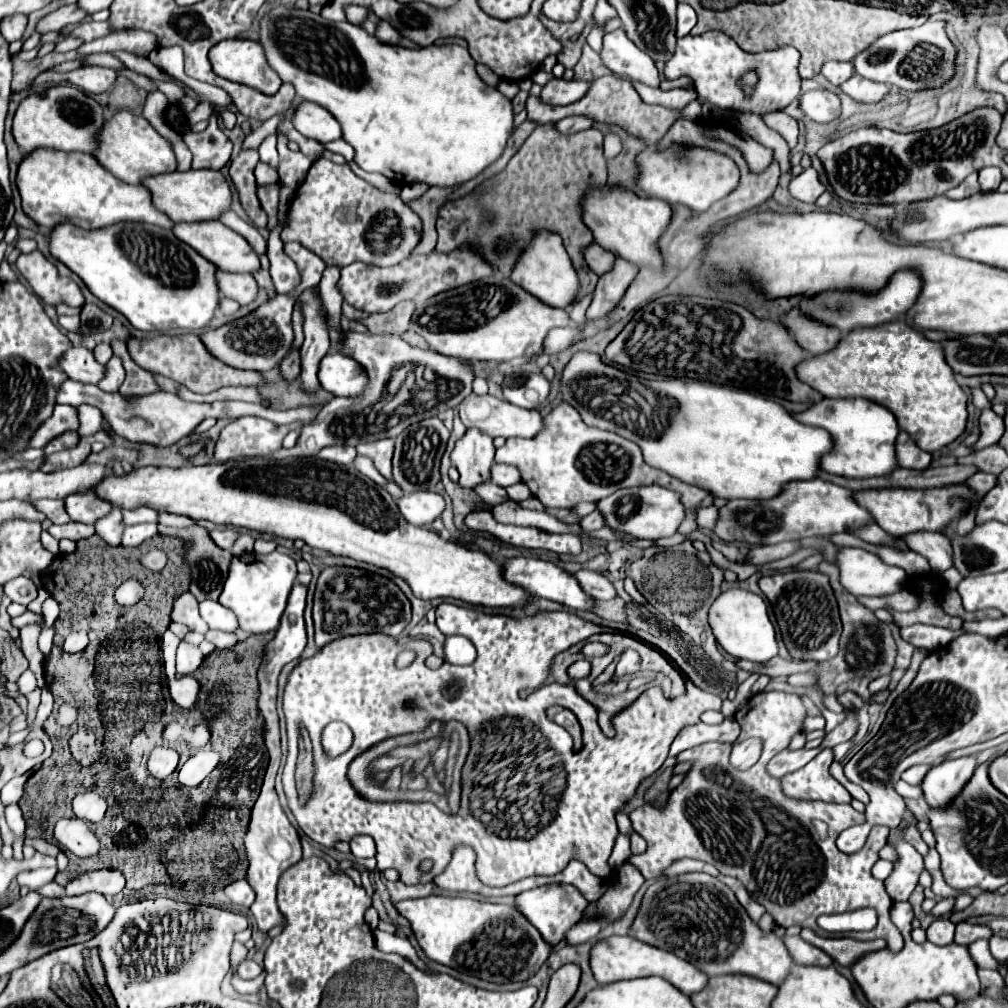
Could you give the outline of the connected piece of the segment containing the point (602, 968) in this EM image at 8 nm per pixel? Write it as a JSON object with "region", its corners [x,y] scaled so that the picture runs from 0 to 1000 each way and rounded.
{"region":[[[604,929],[596,935],[590,935],[584,944],[584,956],[586,956],[588,970],[594,976],[628,972],[628,970],[638,970],[638,968],[656,968],[682,988],[691,982],[697,982],[697,978],[701,976],[701,968],[695,962],[689,962],[689,958],[686,958],[684,954],[678,954],[676,950],[670,950],[670,946],[638,937],[626,929]]]}

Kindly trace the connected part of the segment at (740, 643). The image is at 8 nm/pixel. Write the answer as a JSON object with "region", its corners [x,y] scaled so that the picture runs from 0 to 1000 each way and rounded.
{"region":[[[723,583],[711,591],[711,595],[703,603],[703,621],[713,637],[713,641],[725,649],[727,653],[739,653],[745,657],[761,657],[771,651],[771,635],[769,623],[761,611],[761,599],[755,591],[737,585]]]}

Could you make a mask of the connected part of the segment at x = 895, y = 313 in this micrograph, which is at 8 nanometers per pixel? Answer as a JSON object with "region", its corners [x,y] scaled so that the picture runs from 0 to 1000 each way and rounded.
{"region":[[[894,268],[882,278],[882,282],[874,290],[870,290],[866,294],[860,294],[854,290],[824,290],[824,292],[814,292],[814,294],[803,296],[801,300],[793,302],[793,308],[816,321],[830,323],[836,331],[840,331],[852,323],[856,323],[856,325],[870,323],[870,321],[894,315],[896,310],[900,310],[904,306],[904,302],[908,300],[908,294],[912,294],[912,288],[914,288],[914,276],[906,268]]]}

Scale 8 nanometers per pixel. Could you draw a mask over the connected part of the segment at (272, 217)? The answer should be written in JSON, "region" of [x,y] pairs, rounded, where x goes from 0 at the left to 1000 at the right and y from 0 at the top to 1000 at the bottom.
{"region":[[[279,181],[273,183],[263,183],[263,185],[255,185],[255,194],[257,200],[261,204],[261,208],[267,214],[267,222],[265,228],[271,228],[271,224],[275,224],[275,210],[277,210],[277,190],[279,190]]]}

